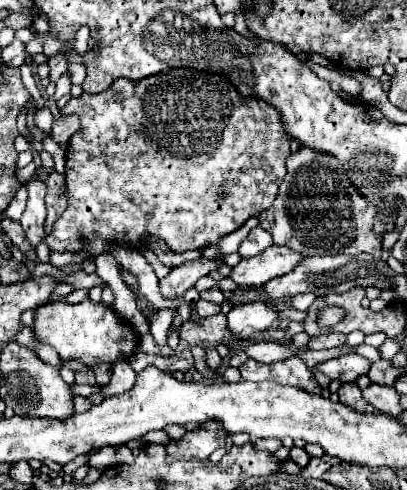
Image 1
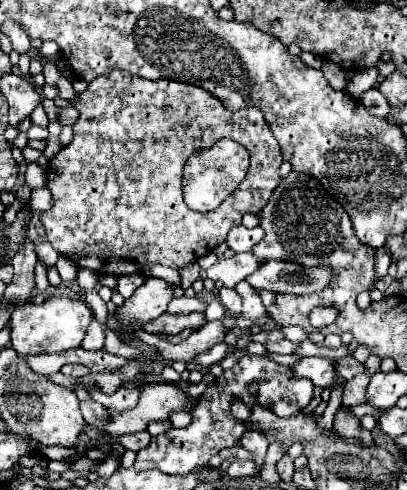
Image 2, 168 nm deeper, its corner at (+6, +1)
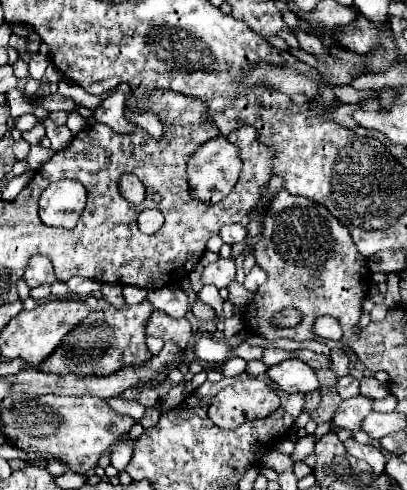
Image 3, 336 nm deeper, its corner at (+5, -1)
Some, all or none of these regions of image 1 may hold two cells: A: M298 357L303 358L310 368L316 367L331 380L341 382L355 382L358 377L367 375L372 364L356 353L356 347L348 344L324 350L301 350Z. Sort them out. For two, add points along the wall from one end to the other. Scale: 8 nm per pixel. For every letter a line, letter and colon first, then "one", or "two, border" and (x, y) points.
A: two, border (355, 352), (324, 360), (316, 368)

